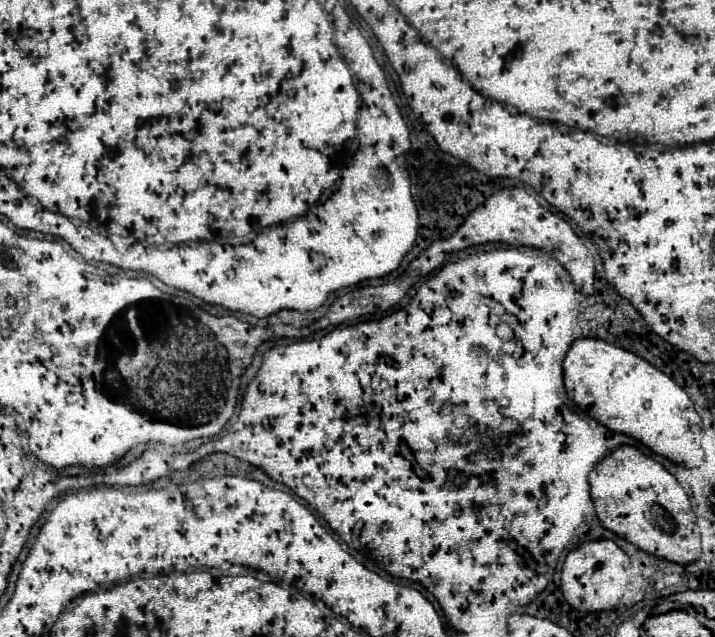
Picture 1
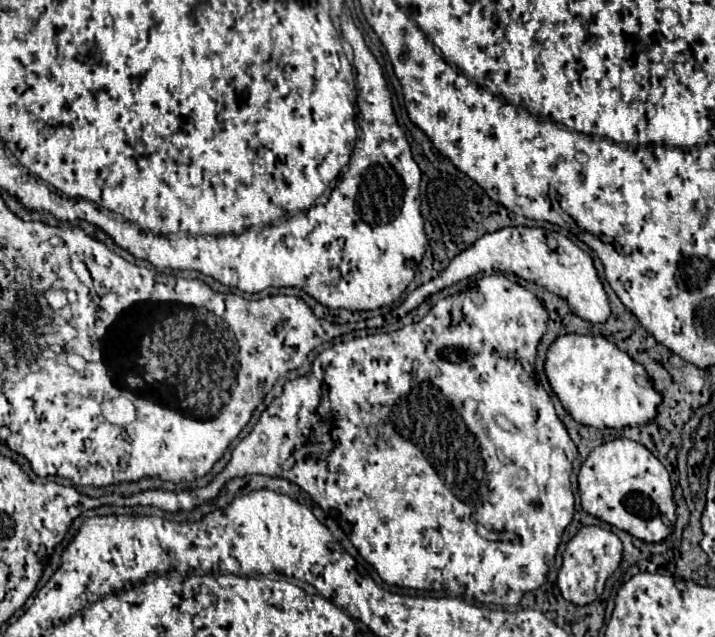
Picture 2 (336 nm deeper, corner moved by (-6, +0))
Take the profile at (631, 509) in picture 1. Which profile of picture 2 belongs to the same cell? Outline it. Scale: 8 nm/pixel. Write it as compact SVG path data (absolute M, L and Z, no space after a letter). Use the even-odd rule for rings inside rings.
M614 439L596 447L578 473L582 507L640 541L666 541L676 525L676 503L666 467L640 443L632 439Z

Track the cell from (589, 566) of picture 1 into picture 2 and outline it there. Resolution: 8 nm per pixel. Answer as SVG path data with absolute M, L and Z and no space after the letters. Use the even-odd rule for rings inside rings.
M582 527L566 545L564 563L558 573L558 589L562 597L574 605L588 605L596 601L606 585L606 579L618 569L622 561L622 541L608 529Z

